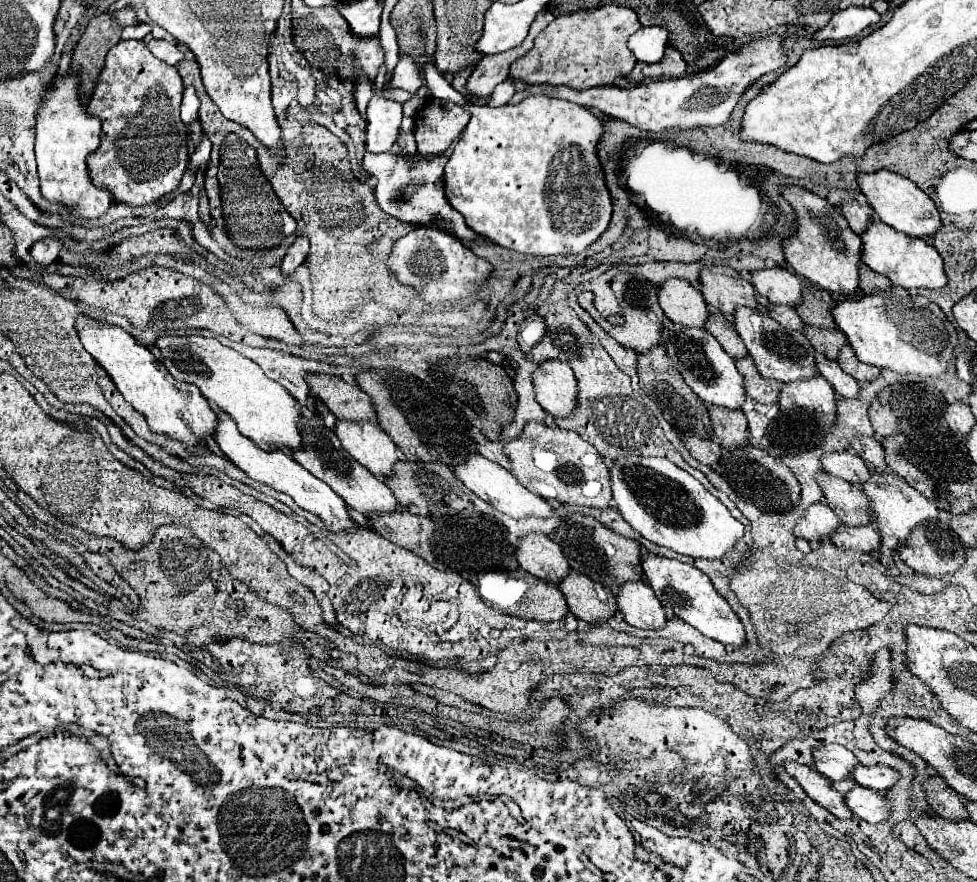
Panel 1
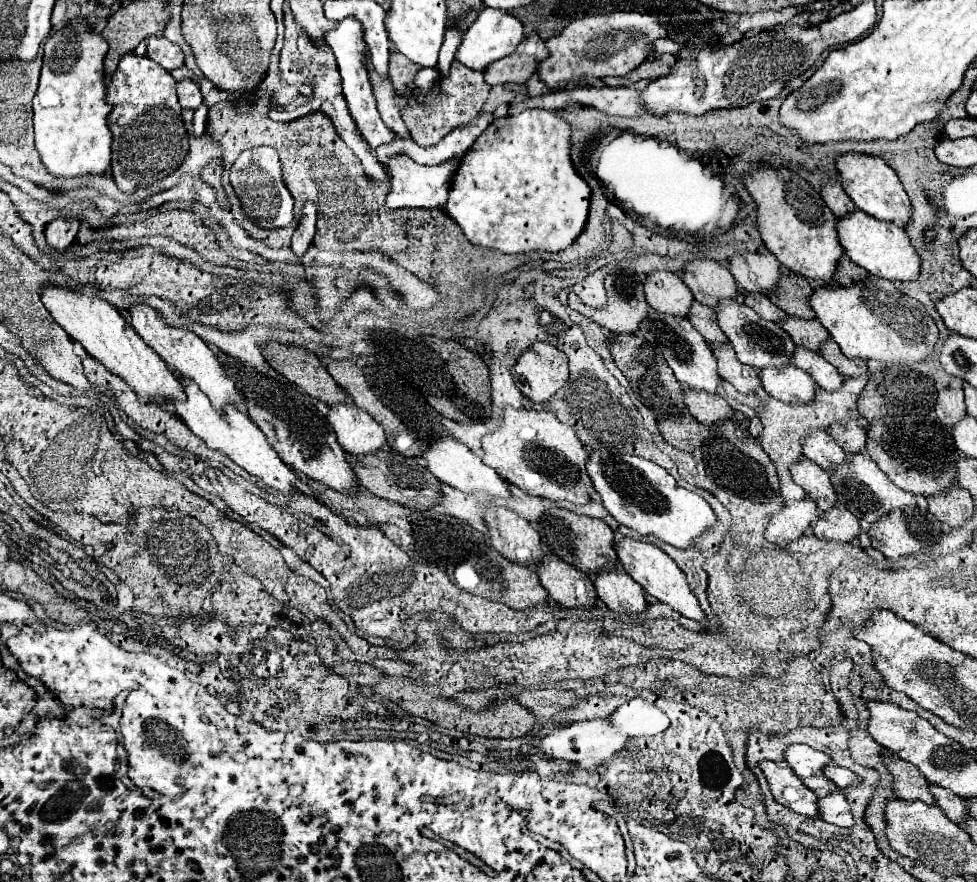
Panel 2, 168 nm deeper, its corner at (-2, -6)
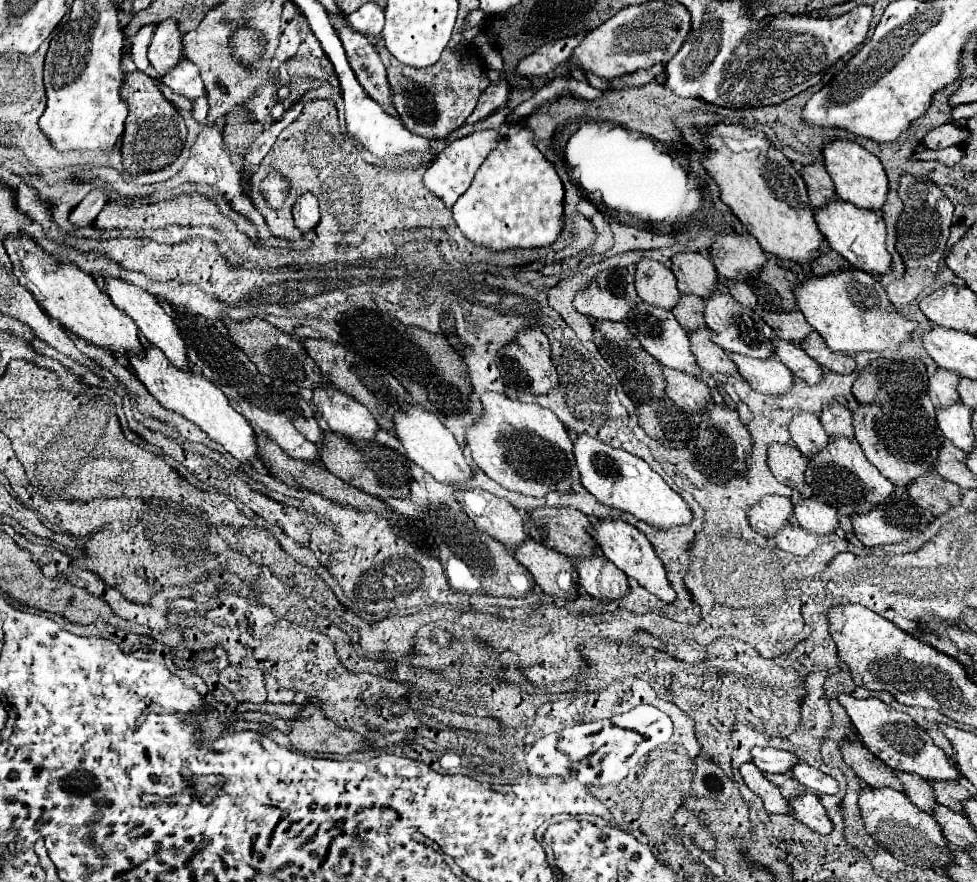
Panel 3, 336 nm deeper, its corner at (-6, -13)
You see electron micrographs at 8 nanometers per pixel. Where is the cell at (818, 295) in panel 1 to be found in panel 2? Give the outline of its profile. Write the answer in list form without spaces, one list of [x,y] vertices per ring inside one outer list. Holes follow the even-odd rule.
[[[784,271],[780,277],[780,285],[776,291],[770,293],[770,301],[778,305],[782,311],[786,311],[790,317],[800,319],[816,319],[816,313],[812,313],[808,297],[814,293],[808,279]]]

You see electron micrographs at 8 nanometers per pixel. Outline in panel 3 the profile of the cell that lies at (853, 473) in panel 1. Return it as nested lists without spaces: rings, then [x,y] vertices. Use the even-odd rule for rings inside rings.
[[[800,412],[800,416],[792,420],[790,436],[804,456],[812,456],[820,448],[828,446],[828,434],[824,432],[818,416],[812,416],[812,412]]]

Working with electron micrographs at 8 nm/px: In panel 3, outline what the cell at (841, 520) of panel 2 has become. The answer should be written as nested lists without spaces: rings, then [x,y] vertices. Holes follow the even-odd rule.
[[[802,498],[794,504],[794,518],[804,530],[816,534],[830,534],[838,528],[836,510],[818,502],[816,498]]]

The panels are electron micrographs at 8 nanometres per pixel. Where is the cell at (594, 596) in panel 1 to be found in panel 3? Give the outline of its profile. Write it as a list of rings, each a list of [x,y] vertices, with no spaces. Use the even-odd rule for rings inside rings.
[[[526,538],[524,544],[514,550],[514,558],[524,568],[528,568],[534,582],[542,588],[544,594],[562,598],[562,592],[560,592],[560,588],[556,584],[556,576],[558,576],[560,570],[566,570],[566,572],[574,574],[572,560],[568,556],[558,554],[556,550],[546,548],[544,544],[540,544],[540,542],[532,540],[532,538]]]

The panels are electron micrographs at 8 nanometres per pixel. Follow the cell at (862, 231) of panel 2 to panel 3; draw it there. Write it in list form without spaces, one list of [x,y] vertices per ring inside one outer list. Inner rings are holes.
[[[840,198],[830,200],[826,206],[820,206],[814,210],[816,222],[824,238],[828,240],[830,248],[836,250],[840,256],[844,256],[854,268],[864,270],[868,274],[886,274],[890,272],[890,254],[884,246],[884,220],[878,212],[856,208],[854,204],[848,204]]]

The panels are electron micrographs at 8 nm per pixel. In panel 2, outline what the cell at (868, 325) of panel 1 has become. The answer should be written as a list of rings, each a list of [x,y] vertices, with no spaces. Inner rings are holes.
[[[878,277],[852,287],[820,287],[810,305],[848,359],[878,359],[890,363],[922,363],[936,351],[938,327],[924,305],[898,293],[894,283]]]

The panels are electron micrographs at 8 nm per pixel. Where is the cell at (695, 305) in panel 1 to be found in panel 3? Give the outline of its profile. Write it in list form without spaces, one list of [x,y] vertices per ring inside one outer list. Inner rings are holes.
[[[644,258],[636,264],[634,278],[636,278],[634,280],[636,292],[644,302],[656,304],[658,308],[666,310],[676,306],[680,292],[676,288],[676,278],[668,266]]]

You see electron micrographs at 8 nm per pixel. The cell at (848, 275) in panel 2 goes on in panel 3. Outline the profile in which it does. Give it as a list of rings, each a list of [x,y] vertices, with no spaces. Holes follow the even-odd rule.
[[[822,242],[822,246],[820,246],[820,256],[810,264],[810,268],[812,268],[812,272],[814,272],[816,276],[822,276],[822,274],[826,274],[826,272],[838,272],[838,270],[848,268],[848,266],[850,266],[850,264],[848,264],[838,252],[830,250],[830,248],[826,246],[826,242]]]

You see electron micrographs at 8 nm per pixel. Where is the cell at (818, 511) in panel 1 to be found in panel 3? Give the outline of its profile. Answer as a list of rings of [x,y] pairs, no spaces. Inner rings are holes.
[[[774,494],[762,496],[760,502],[748,508],[750,526],[766,538],[778,532],[786,522],[790,522],[792,516],[794,516],[794,504],[790,502],[790,498]]]

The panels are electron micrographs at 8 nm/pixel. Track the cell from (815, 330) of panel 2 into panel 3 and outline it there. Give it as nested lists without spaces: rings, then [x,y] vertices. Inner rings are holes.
[[[792,308],[790,312],[782,312],[782,314],[764,310],[762,318],[776,332],[778,338],[794,342],[794,344],[800,344],[812,332],[812,326],[804,320],[798,308]]]

